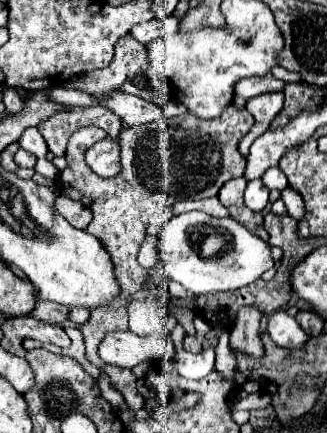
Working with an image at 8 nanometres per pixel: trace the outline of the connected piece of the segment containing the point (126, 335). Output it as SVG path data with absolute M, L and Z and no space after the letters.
M114 331L102 339L98 353L106 363L132 369L142 361L158 361L162 355L163 361L172 360L174 343L170 336L138 337L130 331Z

